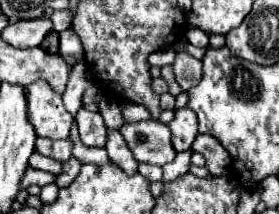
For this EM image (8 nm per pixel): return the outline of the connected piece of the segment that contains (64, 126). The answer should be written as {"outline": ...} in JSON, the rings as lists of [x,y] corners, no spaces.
{"outline":[[[35,81],[29,85],[29,121],[33,121],[37,137],[67,139],[73,117],[59,93],[53,93],[45,81]]]}

